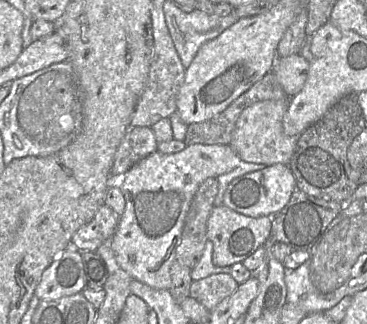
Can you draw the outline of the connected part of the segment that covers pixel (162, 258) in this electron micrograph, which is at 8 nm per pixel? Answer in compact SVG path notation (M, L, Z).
M193 144L174 154L156 151L135 164L118 179L118 186L125 198L125 209L110 239L110 245L120 267L133 279L152 288L170 290L172 286L170 269L176 261L176 249L181 241L185 220L199 186L208 178L217 178L232 171L242 162L230 145Z

